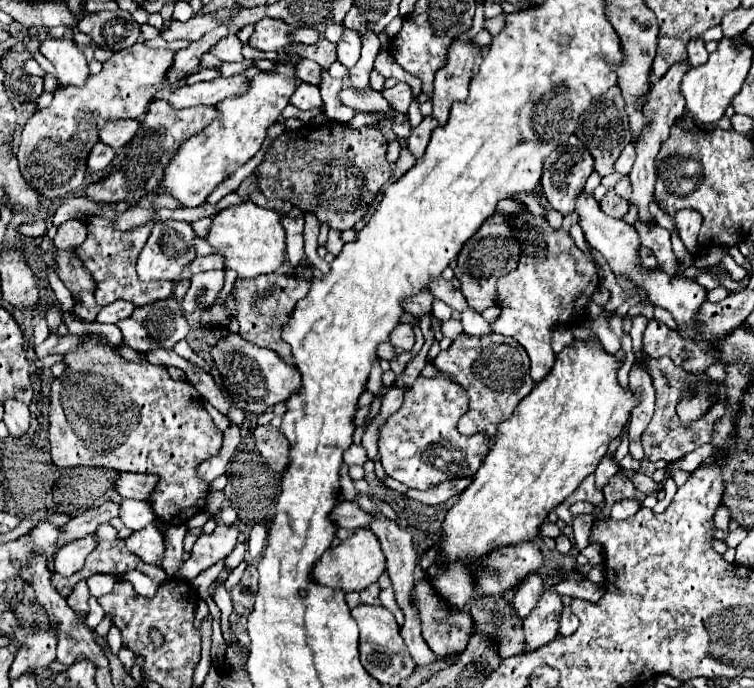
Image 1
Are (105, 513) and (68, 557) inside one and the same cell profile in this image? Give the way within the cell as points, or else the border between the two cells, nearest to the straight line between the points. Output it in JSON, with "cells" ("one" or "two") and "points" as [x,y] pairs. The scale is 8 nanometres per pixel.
{"cells":"two","points":[[60,547],[63,547],[66,543],[72,542],[73,540],[84,538],[89,534],[96,535]]}

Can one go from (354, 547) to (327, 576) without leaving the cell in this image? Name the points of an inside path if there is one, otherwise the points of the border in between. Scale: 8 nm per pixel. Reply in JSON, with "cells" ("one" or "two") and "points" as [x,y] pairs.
{"cells":"one","points":[[342,563]]}

